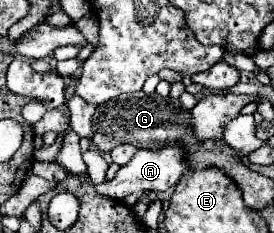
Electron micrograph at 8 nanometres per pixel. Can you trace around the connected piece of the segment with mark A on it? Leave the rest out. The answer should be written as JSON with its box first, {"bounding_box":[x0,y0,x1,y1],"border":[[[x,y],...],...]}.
{"bounding_box":[96,144,188,200],"border":[[[174,144],[174,146],[168,146],[168,148],[158,148],[158,150],[138,150],[134,154],[134,158],[118,170],[114,180],[98,184],[96,192],[100,196],[108,196],[112,200],[122,200],[124,196],[134,194],[134,192],[162,192],[162,190],[168,190],[170,186],[178,184],[180,176],[188,168],[186,158],[188,158],[188,152],[184,152],[184,148],[180,148],[180,144]]]}

